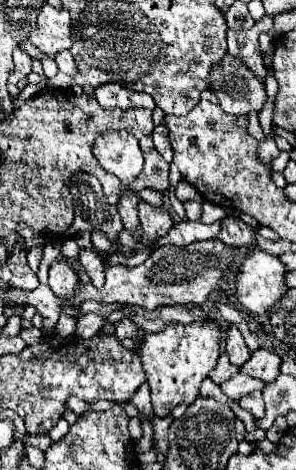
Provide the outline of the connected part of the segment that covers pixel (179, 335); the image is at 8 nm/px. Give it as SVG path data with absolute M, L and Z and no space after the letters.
M191 323L191 325L167 325L161 333L147 333L139 349L143 371L147 375L147 385L151 391L151 405L155 417L165 417L185 401L195 401L203 379L215 367L221 349L221 333L213 323Z

